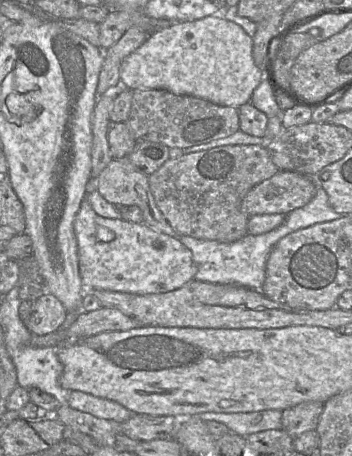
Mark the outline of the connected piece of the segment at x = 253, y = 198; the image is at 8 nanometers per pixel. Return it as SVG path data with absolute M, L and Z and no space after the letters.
M278 171L246 194L241 209L249 215L287 215L309 203L315 194L316 185L308 176L292 171Z

